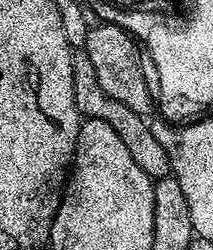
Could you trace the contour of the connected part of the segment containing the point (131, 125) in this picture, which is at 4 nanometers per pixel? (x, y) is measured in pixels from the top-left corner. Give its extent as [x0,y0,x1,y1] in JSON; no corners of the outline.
[72,46,171,181]

